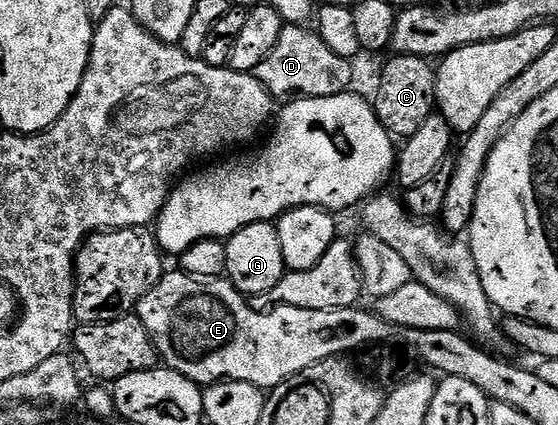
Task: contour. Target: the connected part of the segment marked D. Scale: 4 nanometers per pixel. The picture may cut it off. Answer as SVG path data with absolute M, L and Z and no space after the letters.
M286 25L278 33L278 45L270 49L266 61L256 67L254 74L273 100L291 101L345 94L351 88L348 86L352 83L352 66L349 60L331 52L316 30L304 25Z

